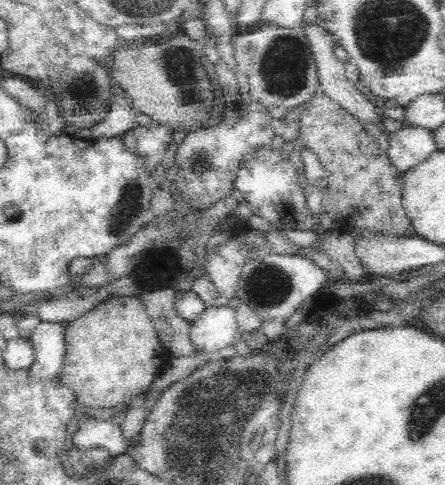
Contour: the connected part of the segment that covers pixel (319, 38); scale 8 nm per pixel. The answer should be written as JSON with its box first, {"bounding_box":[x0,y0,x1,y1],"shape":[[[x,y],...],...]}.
{"bounding_box":[300,21,381,123],"shape":[[[302,21],[300,24],[301,29],[304,31],[306,39],[310,44],[312,55],[317,67],[317,74],[320,79],[320,90],[328,98],[335,100],[340,104],[342,110],[346,112],[349,117],[354,117],[357,121],[364,123],[379,122],[381,115],[381,108],[377,108],[366,96],[360,93],[356,86],[351,86],[346,78],[345,63],[340,61],[334,54],[334,42],[329,32],[322,28],[317,22],[315,24],[308,24]]]}

